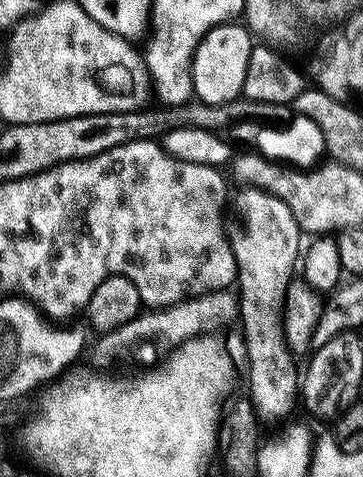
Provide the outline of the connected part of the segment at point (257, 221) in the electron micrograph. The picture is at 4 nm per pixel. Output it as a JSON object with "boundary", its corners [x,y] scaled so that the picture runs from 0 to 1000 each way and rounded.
{"boundary":[[[708,390],[661,396],[672,398],[650,407],[650,440],[672,463],[672,491],[642,488],[634,505],[661,600],[658,665],[672,671],[672,717],[683,723],[680,824],[719,878],[771,876],[821,843],[821,771],[804,763],[810,751],[777,675],[771,683],[771,662],[777,671],[799,574],[826,532],[832,484],[810,461],[810,444],[799,444],[766,411]]]}

